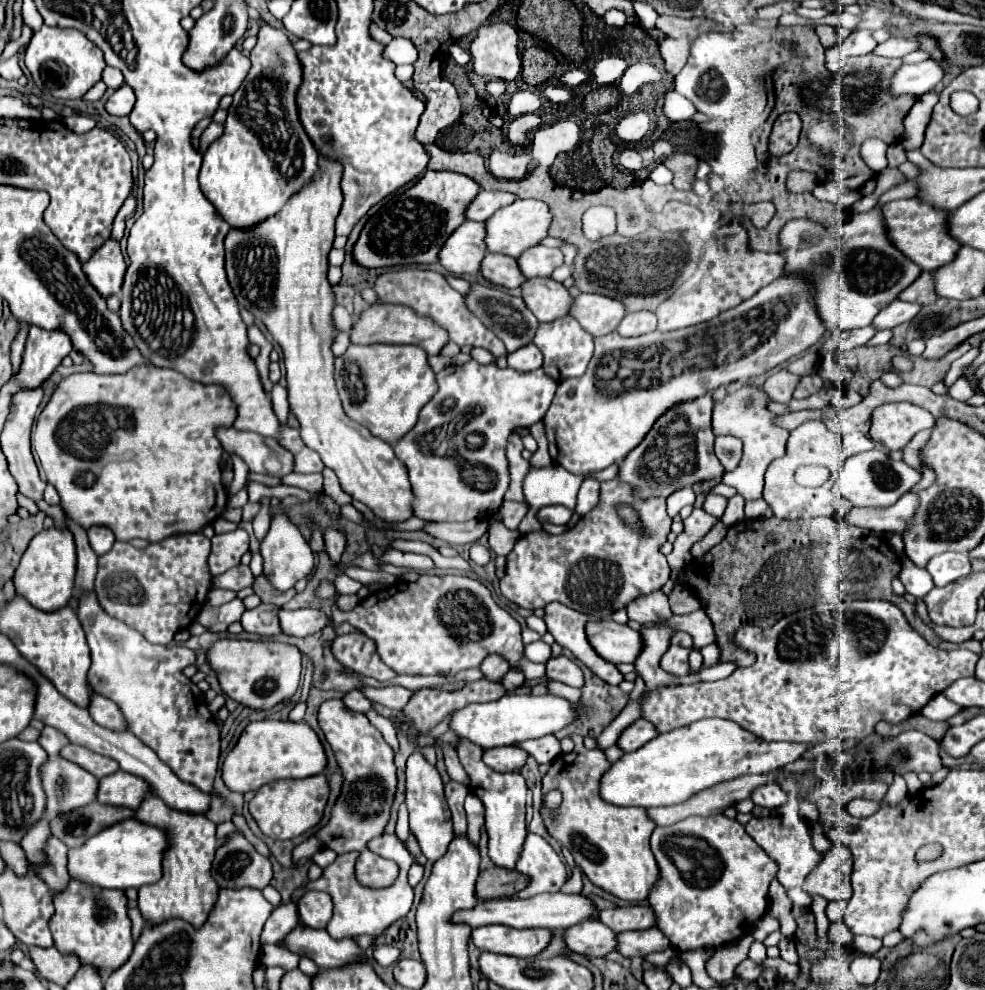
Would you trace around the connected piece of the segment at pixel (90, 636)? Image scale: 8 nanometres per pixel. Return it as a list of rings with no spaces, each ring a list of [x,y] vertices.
[[[94,594],[92,598],[84,598],[84,602],[80,602],[78,620],[86,632],[86,640],[90,646],[92,666],[88,672],[88,680],[90,680],[92,690],[96,694],[102,694],[114,700],[120,706],[128,722],[128,730],[134,736],[138,736],[146,746],[150,746],[158,754],[158,758],[164,760],[180,780],[210,794],[212,782],[218,772],[218,760],[220,760],[220,728],[206,706],[204,694],[198,690],[198,686],[190,678],[182,674],[186,666],[196,662],[196,654],[186,646],[150,644],[138,630],[130,628],[122,620],[116,620],[104,614]]]

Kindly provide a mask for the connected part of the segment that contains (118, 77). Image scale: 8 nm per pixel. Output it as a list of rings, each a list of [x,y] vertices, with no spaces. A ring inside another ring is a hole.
[[[106,68],[104,74],[102,74],[102,80],[104,80],[104,84],[108,88],[114,88],[114,90],[124,84],[124,76],[122,76],[122,72],[118,68]]]

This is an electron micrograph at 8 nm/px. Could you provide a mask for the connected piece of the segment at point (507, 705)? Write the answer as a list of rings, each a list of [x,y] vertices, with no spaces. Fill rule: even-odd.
[[[506,694],[500,700],[486,704],[468,704],[462,710],[452,712],[450,730],[458,738],[466,738],[482,748],[510,746],[528,738],[540,738],[554,734],[570,724],[576,716],[576,704],[570,704],[560,696],[532,696],[532,694]]]

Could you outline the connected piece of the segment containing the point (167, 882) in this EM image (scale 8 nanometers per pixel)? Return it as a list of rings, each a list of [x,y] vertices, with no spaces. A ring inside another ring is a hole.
[[[152,794],[142,800],[134,818],[142,824],[160,828],[168,838],[168,848],[164,850],[162,858],[162,878],[156,884],[148,884],[138,890],[138,908],[144,920],[156,924],[168,918],[182,918],[192,926],[202,926],[218,894],[218,884],[210,876],[210,864],[218,846],[218,840],[214,844],[214,822],[210,822],[206,816],[192,816],[170,810],[164,806],[164,802],[160,802],[160,798]]]

